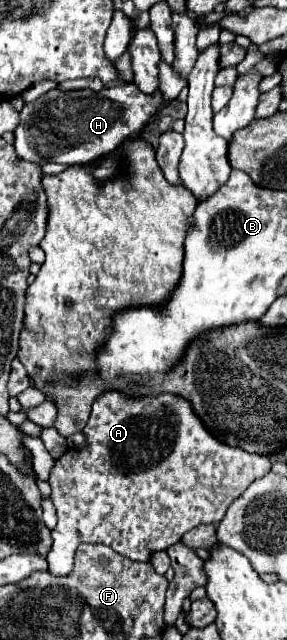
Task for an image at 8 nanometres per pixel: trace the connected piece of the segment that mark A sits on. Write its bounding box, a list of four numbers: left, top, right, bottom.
[48,390,270,576]

